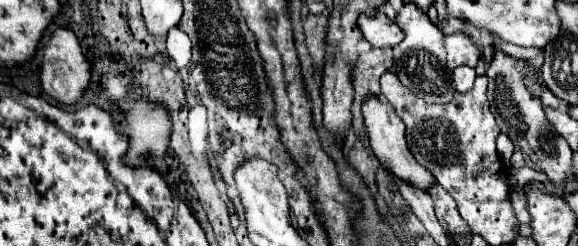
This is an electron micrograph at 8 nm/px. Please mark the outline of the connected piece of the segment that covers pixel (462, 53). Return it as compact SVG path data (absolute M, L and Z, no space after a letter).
M453 33L445 37L445 51L447 51L447 67L453 71L459 65L475 67L479 61L479 51L475 43L465 33Z

